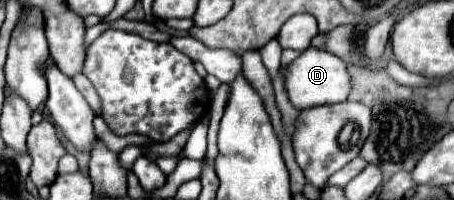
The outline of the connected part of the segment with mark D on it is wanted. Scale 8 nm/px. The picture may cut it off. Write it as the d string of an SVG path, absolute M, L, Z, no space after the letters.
M306 48L300 58L296 58L288 66L286 74L286 88L288 88L288 98L296 108L312 108L312 106L322 106L322 104L336 104L344 102L350 94L350 76L346 70L346 64L338 58L332 56L330 52L316 50L316 48Z

